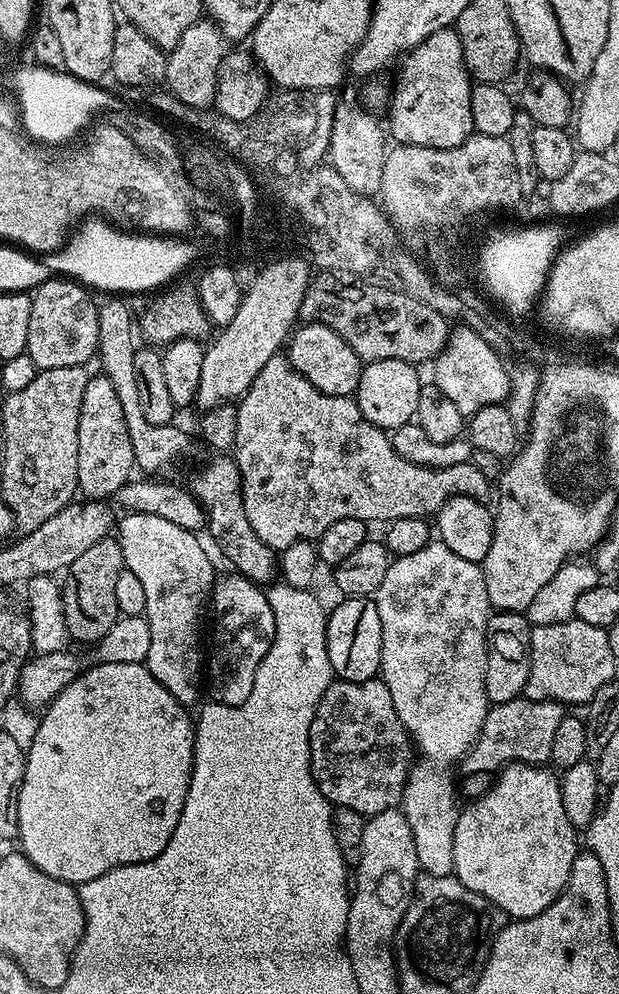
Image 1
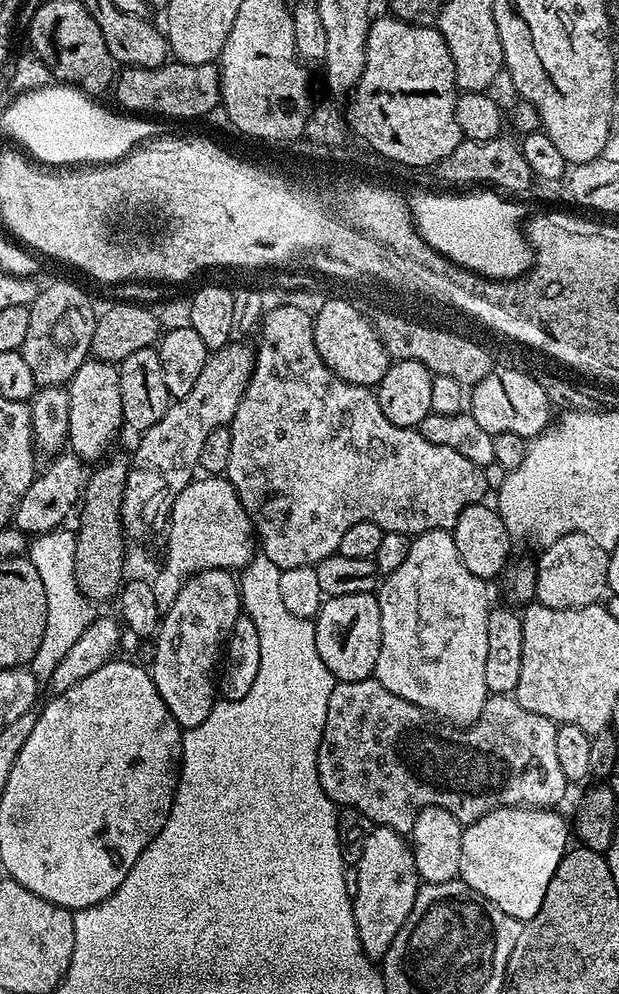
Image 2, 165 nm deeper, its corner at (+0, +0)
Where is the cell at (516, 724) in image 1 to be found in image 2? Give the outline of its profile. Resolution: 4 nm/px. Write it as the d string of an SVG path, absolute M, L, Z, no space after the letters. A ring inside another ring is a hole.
M375 678L346 680L336 683L326 706L326 726L316 751L318 778L333 804L357 808L373 825L393 828L401 834L411 833L418 814L429 806L454 814L464 826L496 807L552 810L570 791L558 763L554 739L557 727L550 718L526 710L512 694L489 695L480 717L463 728L433 718L424 709L406 702L406 698L386 690ZM460 784L468 800L460 800Z

